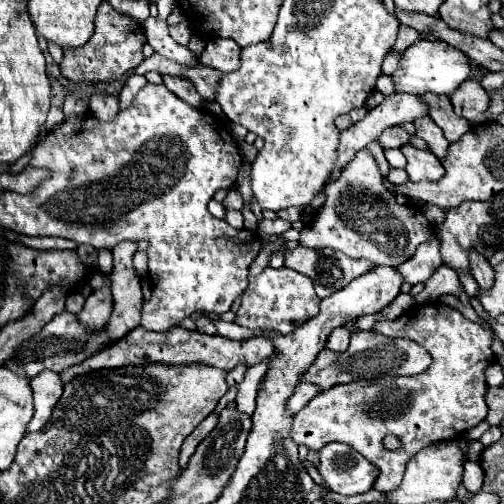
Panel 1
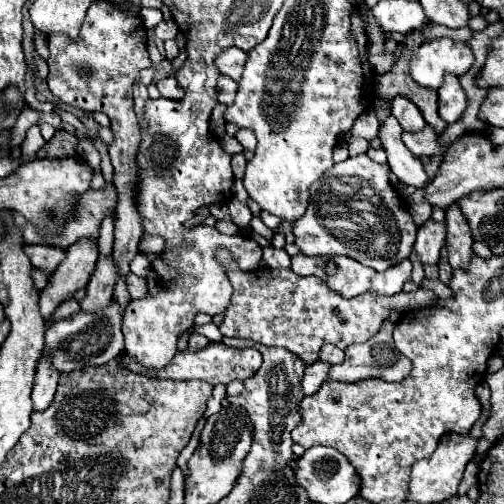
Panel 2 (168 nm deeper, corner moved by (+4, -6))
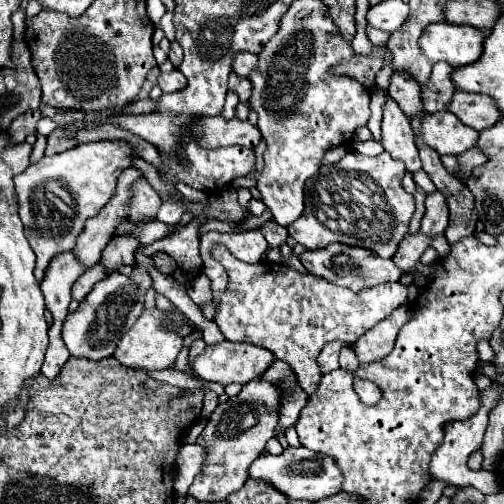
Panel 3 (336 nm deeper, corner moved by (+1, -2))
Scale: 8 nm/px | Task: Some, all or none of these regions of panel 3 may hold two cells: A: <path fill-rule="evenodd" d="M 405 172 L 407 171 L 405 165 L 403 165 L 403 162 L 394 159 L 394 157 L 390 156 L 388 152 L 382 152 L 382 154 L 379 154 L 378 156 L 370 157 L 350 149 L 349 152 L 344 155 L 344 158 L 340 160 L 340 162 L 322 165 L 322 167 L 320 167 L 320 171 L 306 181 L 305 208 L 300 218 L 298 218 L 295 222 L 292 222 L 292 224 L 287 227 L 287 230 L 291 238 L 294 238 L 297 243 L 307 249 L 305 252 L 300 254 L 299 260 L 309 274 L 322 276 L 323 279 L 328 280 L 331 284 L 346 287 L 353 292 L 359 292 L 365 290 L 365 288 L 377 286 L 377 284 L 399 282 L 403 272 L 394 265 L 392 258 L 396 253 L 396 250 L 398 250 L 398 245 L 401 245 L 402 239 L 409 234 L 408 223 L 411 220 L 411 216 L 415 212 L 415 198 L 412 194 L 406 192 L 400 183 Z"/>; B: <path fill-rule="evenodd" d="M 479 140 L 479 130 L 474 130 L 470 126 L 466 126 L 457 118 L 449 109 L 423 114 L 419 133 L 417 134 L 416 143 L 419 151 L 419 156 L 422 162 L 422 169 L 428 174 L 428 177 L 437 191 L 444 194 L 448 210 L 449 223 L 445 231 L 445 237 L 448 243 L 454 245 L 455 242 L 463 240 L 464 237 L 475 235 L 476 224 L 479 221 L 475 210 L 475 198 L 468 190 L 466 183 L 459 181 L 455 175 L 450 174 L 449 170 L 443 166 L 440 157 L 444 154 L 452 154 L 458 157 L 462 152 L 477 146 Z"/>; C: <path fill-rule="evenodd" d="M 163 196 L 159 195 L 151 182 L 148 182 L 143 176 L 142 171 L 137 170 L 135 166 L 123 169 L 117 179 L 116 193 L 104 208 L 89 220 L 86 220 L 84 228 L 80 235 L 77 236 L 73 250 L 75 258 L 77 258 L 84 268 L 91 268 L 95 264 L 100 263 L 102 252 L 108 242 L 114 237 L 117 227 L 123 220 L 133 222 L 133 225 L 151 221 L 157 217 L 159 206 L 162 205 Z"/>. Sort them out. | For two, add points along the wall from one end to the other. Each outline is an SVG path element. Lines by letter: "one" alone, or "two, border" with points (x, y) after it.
A: two, border (307, 250), (339, 242), (348, 245), (358, 245), (369, 249), (380, 257), (391, 259)
B: two, border (417, 138), (429, 147), (441, 154)
C: two, border (142, 176), (138, 177), (130, 186), (128, 218)

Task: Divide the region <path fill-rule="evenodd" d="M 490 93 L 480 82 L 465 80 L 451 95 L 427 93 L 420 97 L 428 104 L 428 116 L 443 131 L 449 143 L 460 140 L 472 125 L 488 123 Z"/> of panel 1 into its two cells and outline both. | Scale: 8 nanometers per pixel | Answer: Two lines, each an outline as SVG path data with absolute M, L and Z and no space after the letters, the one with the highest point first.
M468 79L449 95L449 100L453 105L455 114L468 120L469 125L478 125L488 123L487 111L490 95L480 82Z
M427 93L420 97L428 104L428 116L439 126L440 131L443 131L443 135L449 143L459 141L469 132L472 125L469 125L468 120L455 114L448 96Z

